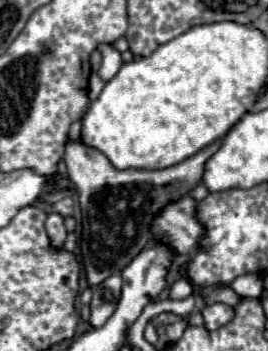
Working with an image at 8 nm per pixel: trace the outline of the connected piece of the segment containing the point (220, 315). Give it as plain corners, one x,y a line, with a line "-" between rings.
214,303
214,305
204,307
202,313
204,313
204,325
208,329
218,329
232,319
234,309
230,305
224,305
224,303

